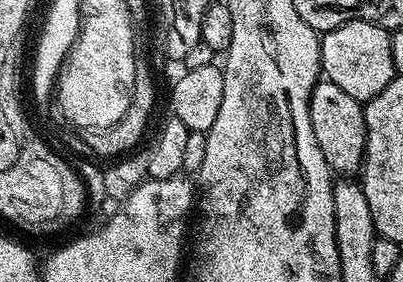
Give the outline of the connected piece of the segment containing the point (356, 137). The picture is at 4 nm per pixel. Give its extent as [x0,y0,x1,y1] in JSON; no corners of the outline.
[308,78,366,177]

